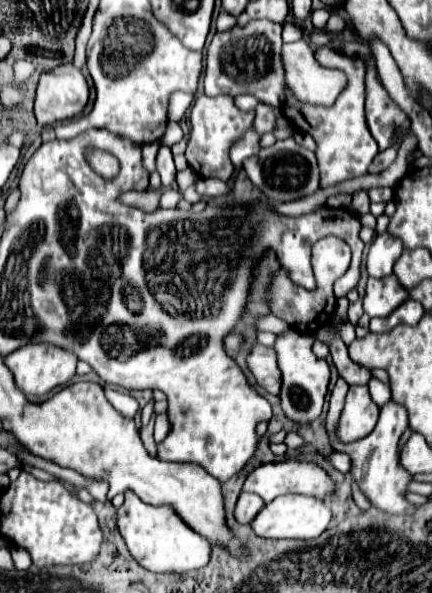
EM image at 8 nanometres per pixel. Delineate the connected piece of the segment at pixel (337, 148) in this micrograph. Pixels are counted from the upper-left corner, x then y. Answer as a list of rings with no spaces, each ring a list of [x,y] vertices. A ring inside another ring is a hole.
[[[327,45],[315,49],[315,59],[323,67],[345,71],[347,81],[349,81],[345,91],[339,95],[339,99],[331,107],[319,107],[319,105],[299,103],[299,99],[295,99],[295,95],[291,95],[291,89],[287,87],[283,115],[289,119],[289,123],[297,131],[301,129],[303,133],[307,133],[315,139],[315,145],[317,145],[315,155],[317,155],[317,163],[319,163],[319,185],[323,189],[323,187],[331,187],[339,181],[345,181],[345,179],[367,175],[369,165],[371,165],[373,157],[377,155],[377,143],[371,137],[365,117],[363,117],[363,105],[365,105],[365,65],[363,65],[363,61],[357,57],[347,57]],[[299,113],[303,117],[305,127],[299,127]]]

